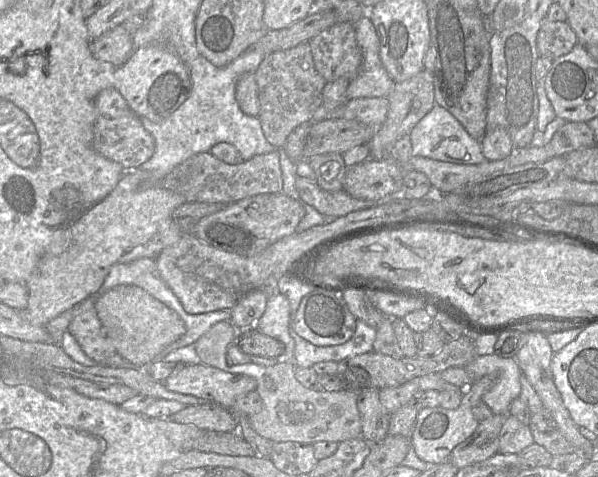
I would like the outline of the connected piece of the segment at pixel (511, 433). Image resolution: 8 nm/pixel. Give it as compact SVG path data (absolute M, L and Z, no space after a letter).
M508 414L500 431L498 453L518 455L533 443L529 425L525 425L518 418Z

